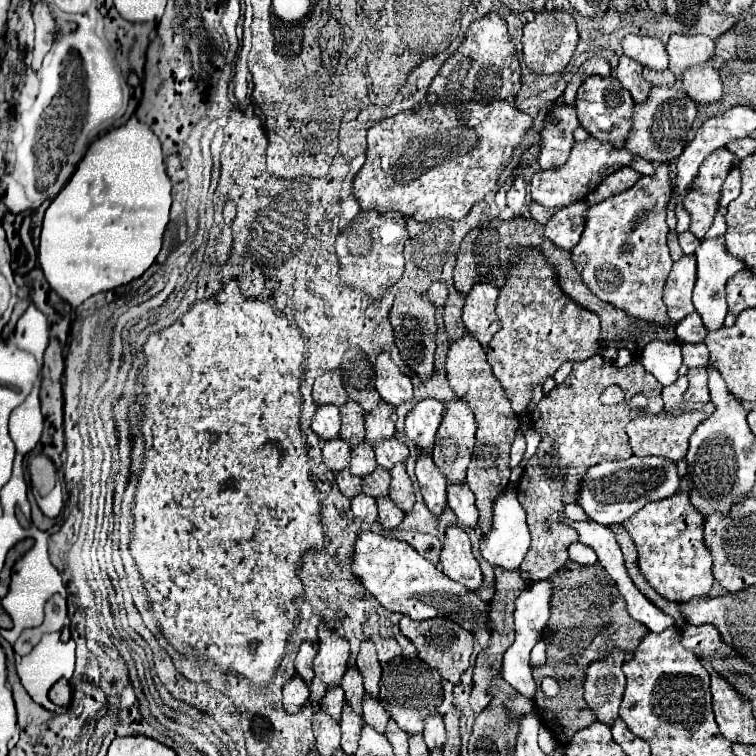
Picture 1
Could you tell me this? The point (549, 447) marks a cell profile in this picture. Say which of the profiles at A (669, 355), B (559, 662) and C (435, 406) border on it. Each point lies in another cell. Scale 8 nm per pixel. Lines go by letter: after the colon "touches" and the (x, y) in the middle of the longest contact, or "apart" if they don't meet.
A: touches (650, 373)
B: touches (558, 569)
C: apart

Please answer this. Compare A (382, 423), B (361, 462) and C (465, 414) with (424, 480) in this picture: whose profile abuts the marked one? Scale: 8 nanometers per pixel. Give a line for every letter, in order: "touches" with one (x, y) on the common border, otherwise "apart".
A: apart
B: apart
C: touches (438, 468)

